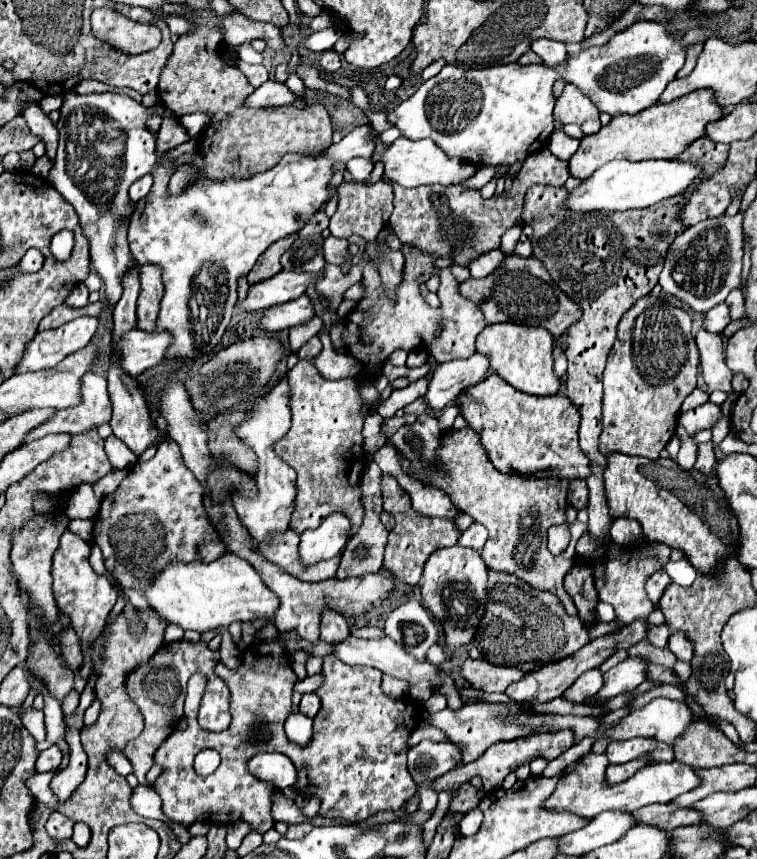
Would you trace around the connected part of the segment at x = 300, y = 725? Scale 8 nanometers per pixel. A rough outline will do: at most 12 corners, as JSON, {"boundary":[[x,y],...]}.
{"boundary":[[302,713],[286,719],[286,735],[306,747],[312,741],[312,719]]}

